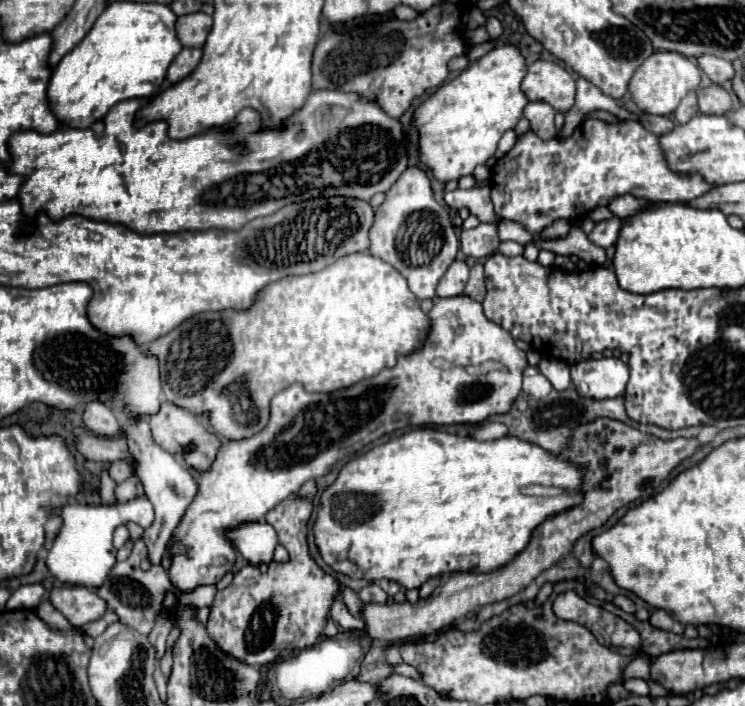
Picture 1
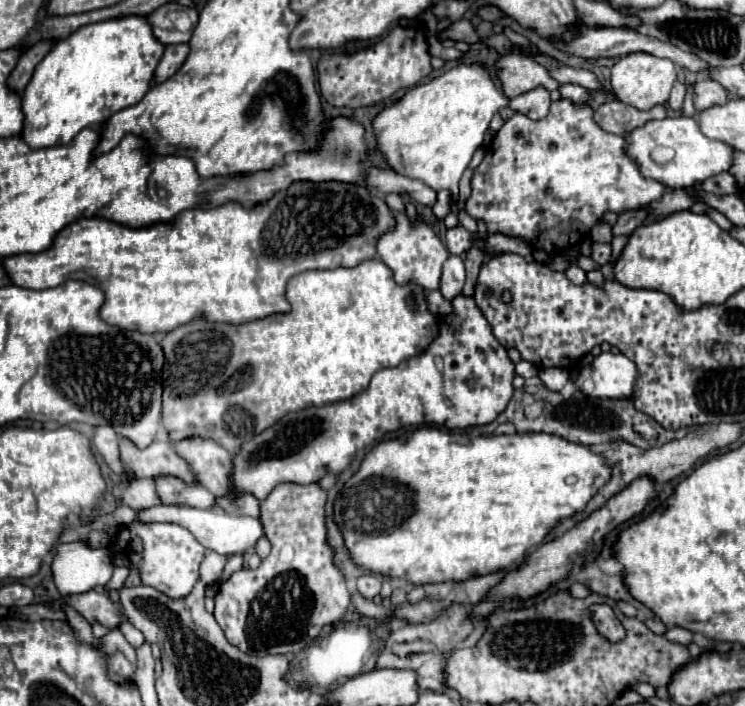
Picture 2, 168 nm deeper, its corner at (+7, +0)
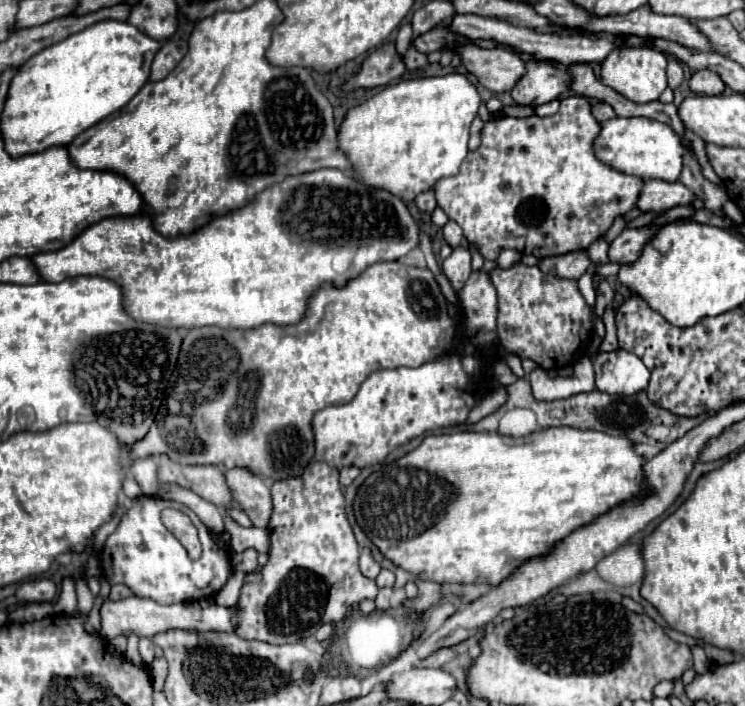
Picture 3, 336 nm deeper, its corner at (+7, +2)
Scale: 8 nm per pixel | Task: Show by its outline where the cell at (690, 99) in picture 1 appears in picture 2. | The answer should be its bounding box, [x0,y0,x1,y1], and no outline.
[669,81,685,109]

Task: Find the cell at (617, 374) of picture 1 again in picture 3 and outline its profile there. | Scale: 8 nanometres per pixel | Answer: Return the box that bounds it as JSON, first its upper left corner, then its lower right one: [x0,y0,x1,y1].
[593,349,649,395]

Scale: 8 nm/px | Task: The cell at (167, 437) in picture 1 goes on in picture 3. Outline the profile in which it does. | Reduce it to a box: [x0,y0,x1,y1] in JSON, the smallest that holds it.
[223,467,271,527]

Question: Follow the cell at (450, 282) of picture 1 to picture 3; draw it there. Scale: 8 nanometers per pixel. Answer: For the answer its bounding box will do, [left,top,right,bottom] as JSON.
[443,247,471,291]

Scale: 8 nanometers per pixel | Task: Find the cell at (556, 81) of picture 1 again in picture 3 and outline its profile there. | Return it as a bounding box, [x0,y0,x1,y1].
[459,45,527,93]

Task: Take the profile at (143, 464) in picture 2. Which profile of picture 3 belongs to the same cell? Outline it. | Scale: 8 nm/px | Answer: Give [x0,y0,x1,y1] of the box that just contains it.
[157,455,233,509]

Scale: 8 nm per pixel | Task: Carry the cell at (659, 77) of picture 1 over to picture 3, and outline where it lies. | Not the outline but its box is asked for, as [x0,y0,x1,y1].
[601,47,667,103]

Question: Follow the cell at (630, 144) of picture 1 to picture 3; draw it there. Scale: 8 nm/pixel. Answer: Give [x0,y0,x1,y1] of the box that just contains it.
[433,95,643,261]

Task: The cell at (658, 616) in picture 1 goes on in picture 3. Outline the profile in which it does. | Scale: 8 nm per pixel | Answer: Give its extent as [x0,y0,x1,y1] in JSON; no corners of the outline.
[691,645,709,673]

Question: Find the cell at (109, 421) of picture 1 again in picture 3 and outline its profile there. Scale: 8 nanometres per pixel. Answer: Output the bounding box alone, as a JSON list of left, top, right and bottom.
[123,477,143,499]

